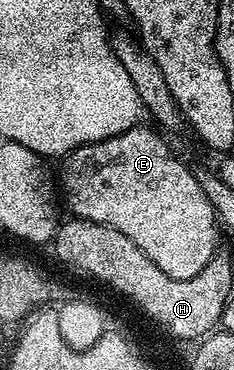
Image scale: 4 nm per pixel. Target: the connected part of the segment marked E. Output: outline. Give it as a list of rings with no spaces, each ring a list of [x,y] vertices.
[[[135,125],[130,131],[67,154],[60,177],[58,173],[62,201],[68,204],[73,218],[93,221],[126,235],[170,279],[194,279],[218,252],[217,213],[198,187],[195,172],[172,154],[155,128],[146,126]]]

